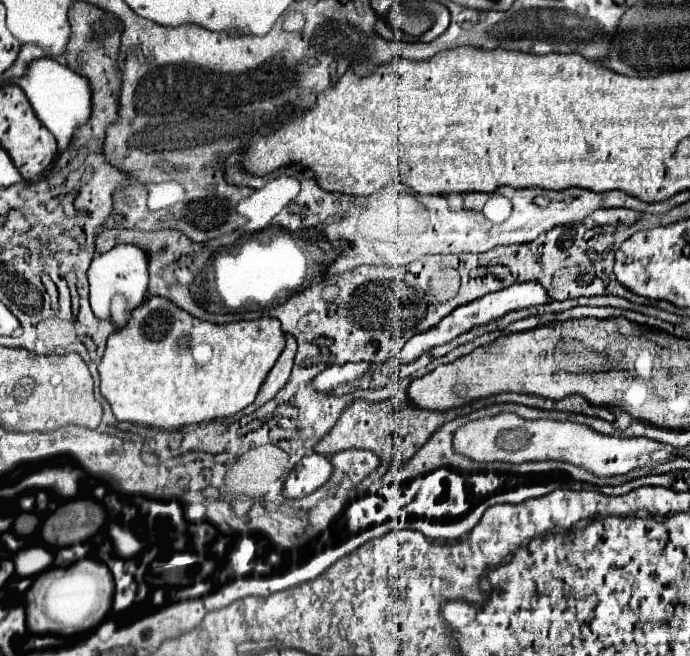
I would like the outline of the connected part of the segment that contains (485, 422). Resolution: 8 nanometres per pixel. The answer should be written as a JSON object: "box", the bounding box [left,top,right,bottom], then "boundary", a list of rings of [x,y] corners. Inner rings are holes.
{"box":[452,412,624,476],"boundary":[[[502,412],[460,426],[454,432],[452,448],[474,462],[522,464],[532,460],[564,460],[590,470],[596,476],[624,474],[624,438],[604,436],[590,426],[566,420],[524,420],[518,414]]]}

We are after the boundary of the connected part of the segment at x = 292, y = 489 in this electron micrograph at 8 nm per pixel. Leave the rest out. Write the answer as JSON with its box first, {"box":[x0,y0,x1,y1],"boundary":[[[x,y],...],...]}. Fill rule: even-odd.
{"box":[282,454,332,500],"boundary":[[[308,454],[304,456],[288,474],[284,486],[282,486],[282,496],[288,500],[296,500],[302,496],[312,494],[318,490],[328,478],[332,476],[332,466],[326,456],[322,454]]]}

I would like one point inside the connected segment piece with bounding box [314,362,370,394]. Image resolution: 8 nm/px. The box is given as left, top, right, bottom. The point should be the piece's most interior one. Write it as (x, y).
(328, 380)

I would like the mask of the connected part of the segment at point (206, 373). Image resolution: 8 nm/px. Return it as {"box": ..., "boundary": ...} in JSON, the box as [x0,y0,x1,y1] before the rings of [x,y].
{"box":[98,298,286,432],"boundary":[[[148,298],[148,302],[132,312],[130,322],[122,330],[110,334],[106,352],[98,364],[100,392],[110,402],[116,420],[154,430],[170,432],[180,430],[182,426],[234,416],[256,400],[258,390],[284,350],[284,344],[286,338],[276,318],[212,324],[196,320],[174,304],[164,302],[164,298]]]}

